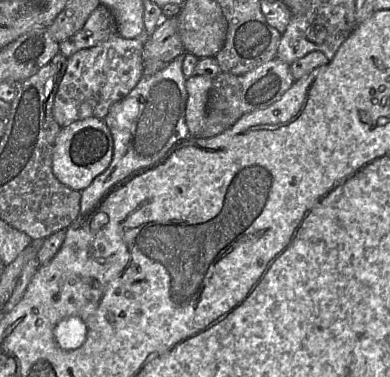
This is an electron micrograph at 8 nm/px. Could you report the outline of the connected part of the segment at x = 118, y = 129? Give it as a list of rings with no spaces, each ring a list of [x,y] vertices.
[[[185,54],[177,56],[163,69],[152,74],[143,75],[136,86],[121,101],[115,103],[109,109],[103,119],[108,126],[113,138],[113,155],[108,168],[98,175],[92,183],[81,192],[80,216],[91,213],[104,196],[116,185],[123,183],[133,172],[147,167],[159,161],[177,142],[190,136],[185,119],[187,91],[185,87],[186,77],[182,72],[182,63]]]

